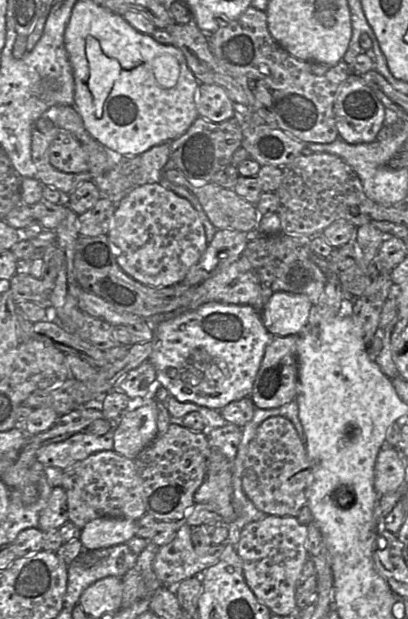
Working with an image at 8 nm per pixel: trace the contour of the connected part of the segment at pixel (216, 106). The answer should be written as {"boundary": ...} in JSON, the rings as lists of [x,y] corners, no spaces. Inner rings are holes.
{"boundary":[[[201,83],[196,93],[196,107],[199,117],[220,123],[235,115],[234,102],[224,88]]]}

